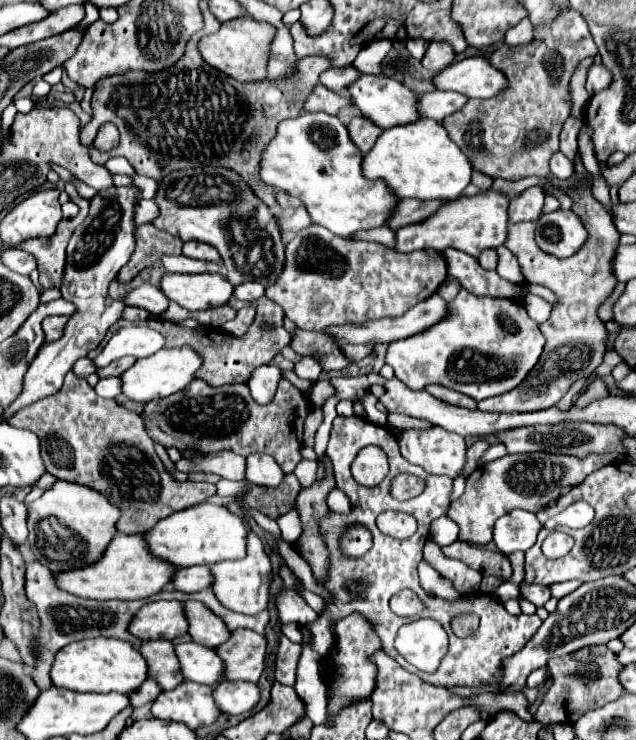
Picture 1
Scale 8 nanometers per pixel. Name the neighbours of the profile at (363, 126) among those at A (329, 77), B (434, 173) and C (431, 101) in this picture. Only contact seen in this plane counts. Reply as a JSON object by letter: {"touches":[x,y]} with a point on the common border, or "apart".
{"A":"apart","B":{"touches":[373,144]},"C":"apart"}

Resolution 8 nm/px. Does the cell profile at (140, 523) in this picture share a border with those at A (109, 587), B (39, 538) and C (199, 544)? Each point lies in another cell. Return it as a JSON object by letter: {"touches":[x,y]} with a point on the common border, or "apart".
{"A":{"touches":[130,534]},"B":{"touches":[99,493]},"C":{"touches":[174,513]}}

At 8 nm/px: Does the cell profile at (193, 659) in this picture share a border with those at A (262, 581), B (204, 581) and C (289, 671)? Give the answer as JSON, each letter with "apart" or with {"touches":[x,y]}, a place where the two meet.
{"A":"apart","B":"apart","C":"apart"}

